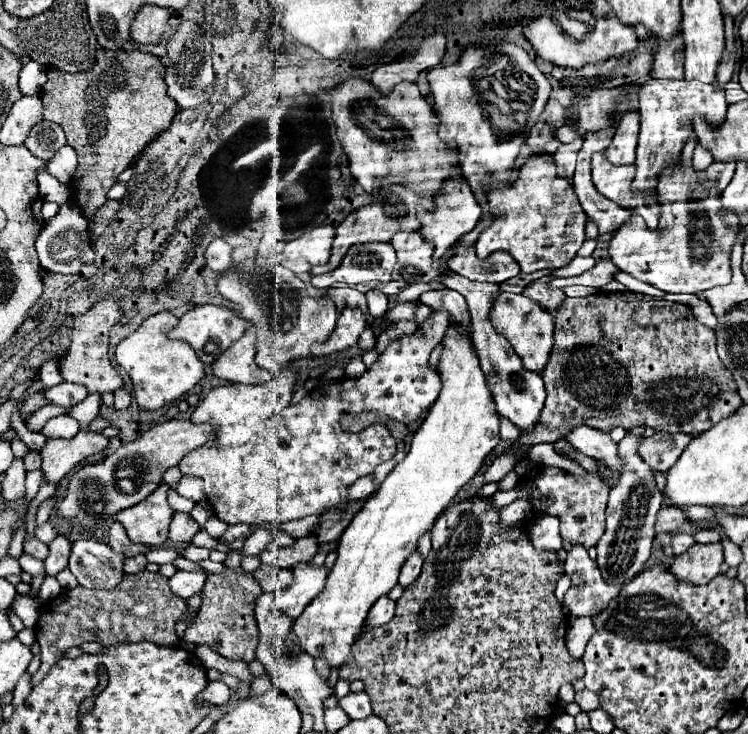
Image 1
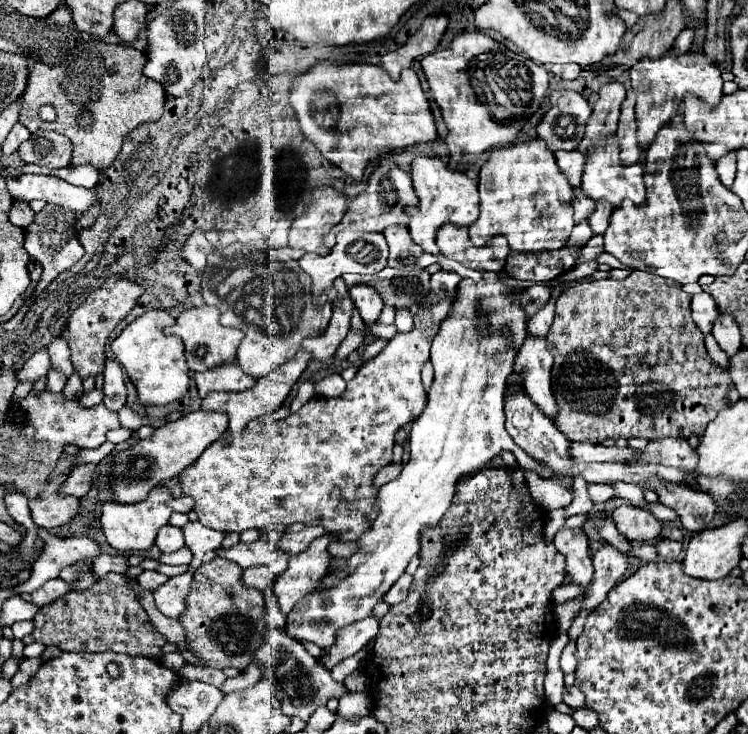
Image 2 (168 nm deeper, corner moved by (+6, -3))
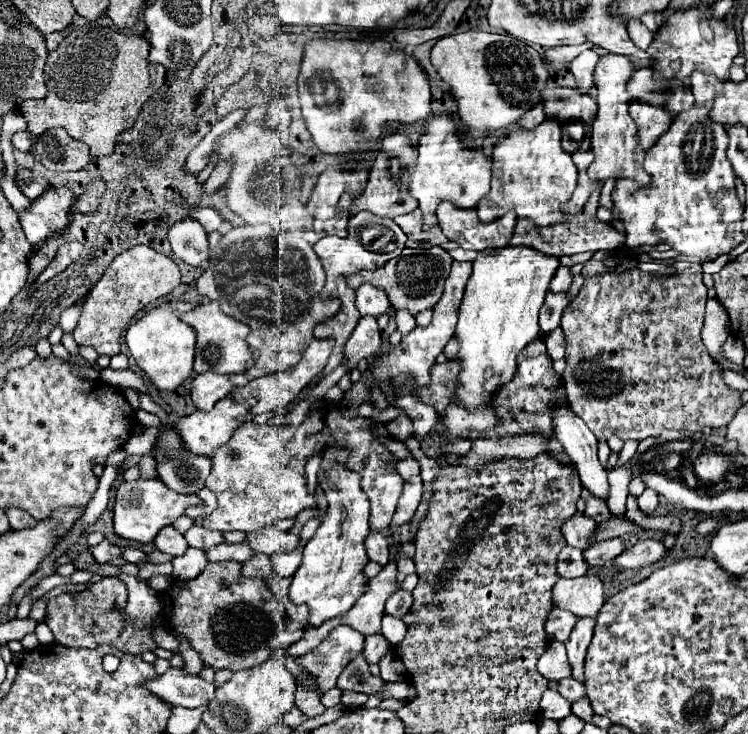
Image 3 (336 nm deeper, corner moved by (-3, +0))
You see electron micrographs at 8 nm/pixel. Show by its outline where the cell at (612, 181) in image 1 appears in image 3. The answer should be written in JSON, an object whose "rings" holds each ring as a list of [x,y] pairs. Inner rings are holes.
{"rings":[[[606,54],[596,64],[594,72],[594,86],[596,86],[596,102],[598,102],[598,114],[596,122],[592,126],[592,152],[594,162],[588,168],[588,176],[592,180],[608,180],[608,178],[630,178],[636,180],[636,174],[642,170],[644,164],[644,150],[638,144],[636,138],[636,124],[628,114],[630,96],[626,92],[626,82],[634,72],[634,64],[626,56],[618,54]]]}

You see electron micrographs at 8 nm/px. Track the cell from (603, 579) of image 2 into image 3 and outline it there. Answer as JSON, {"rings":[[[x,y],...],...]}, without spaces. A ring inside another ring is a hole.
{"rings":[[[578,618],[576,626],[572,628],[570,638],[566,640],[566,650],[568,650],[568,660],[572,664],[572,676],[578,680],[584,680],[584,654],[586,648],[592,640],[592,632],[594,632],[594,618]]]}

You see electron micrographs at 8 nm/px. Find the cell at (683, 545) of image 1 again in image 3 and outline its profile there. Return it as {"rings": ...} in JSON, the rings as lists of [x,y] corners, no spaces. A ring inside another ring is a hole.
{"rings":[[[638,540],[630,550],[624,550],[620,556],[616,556],[614,564],[618,568],[642,568],[654,564],[666,552],[668,548],[662,540]]]}

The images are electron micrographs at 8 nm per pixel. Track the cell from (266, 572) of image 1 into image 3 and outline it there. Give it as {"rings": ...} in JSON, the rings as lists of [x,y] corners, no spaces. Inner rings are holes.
{"rings":[[[254,554],[254,560],[248,560],[246,564],[242,564],[242,574],[248,578],[268,578],[274,574],[274,566],[270,556],[266,554]]]}

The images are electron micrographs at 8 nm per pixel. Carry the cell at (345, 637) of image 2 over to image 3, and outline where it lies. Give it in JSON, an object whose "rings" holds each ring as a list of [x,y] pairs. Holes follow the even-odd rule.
{"rings":[[[352,626],[334,628],[328,638],[312,652],[300,658],[300,664],[318,678],[320,692],[328,692],[336,686],[336,678],[364,648],[364,634]]]}

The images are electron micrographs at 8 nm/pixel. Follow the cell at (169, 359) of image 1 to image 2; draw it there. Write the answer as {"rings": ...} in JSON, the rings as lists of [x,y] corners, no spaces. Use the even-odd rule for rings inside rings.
{"rings":[[[147,311],[145,315],[141,315],[133,323],[129,323],[125,327],[125,331],[111,343],[111,349],[113,349],[115,357],[117,357],[117,361],[129,373],[129,379],[137,387],[139,401],[143,405],[167,405],[167,403],[173,403],[173,401],[181,399],[189,389],[191,379],[189,379],[189,369],[187,369],[187,363],[185,363],[185,355],[183,355],[183,343],[181,343],[181,339],[177,335],[165,335],[163,333],[165,325],[167,325],[167,313],[165,311]]]}

